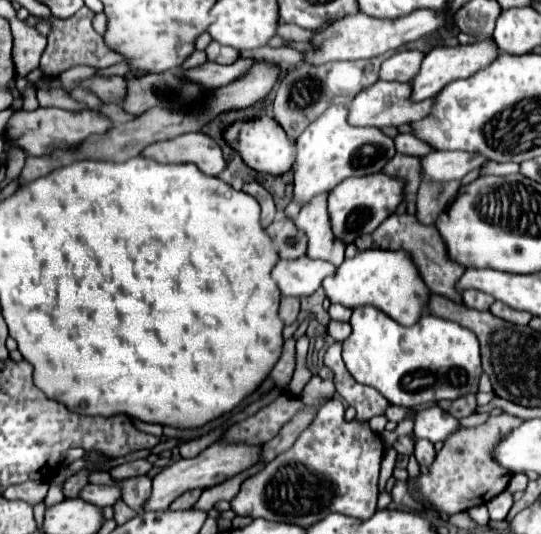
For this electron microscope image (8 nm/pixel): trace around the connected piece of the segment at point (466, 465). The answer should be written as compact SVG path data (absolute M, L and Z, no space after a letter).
M493 414L483 426L463 428L455 432L451 440L447 440L443 448L437 452L433 464L429 466L429 472L407 480L409 494L417 502L431 504L433 508L445 514L457 514L473 506L487 504L491 498L495 498L507 488L507 482L511 478L511 472L501 468L491 458L491 448L499 442L503 434L507 434L511 428L519 426L521 422L523 422L521 418L511 416L511 414L501 414L501 416Z

